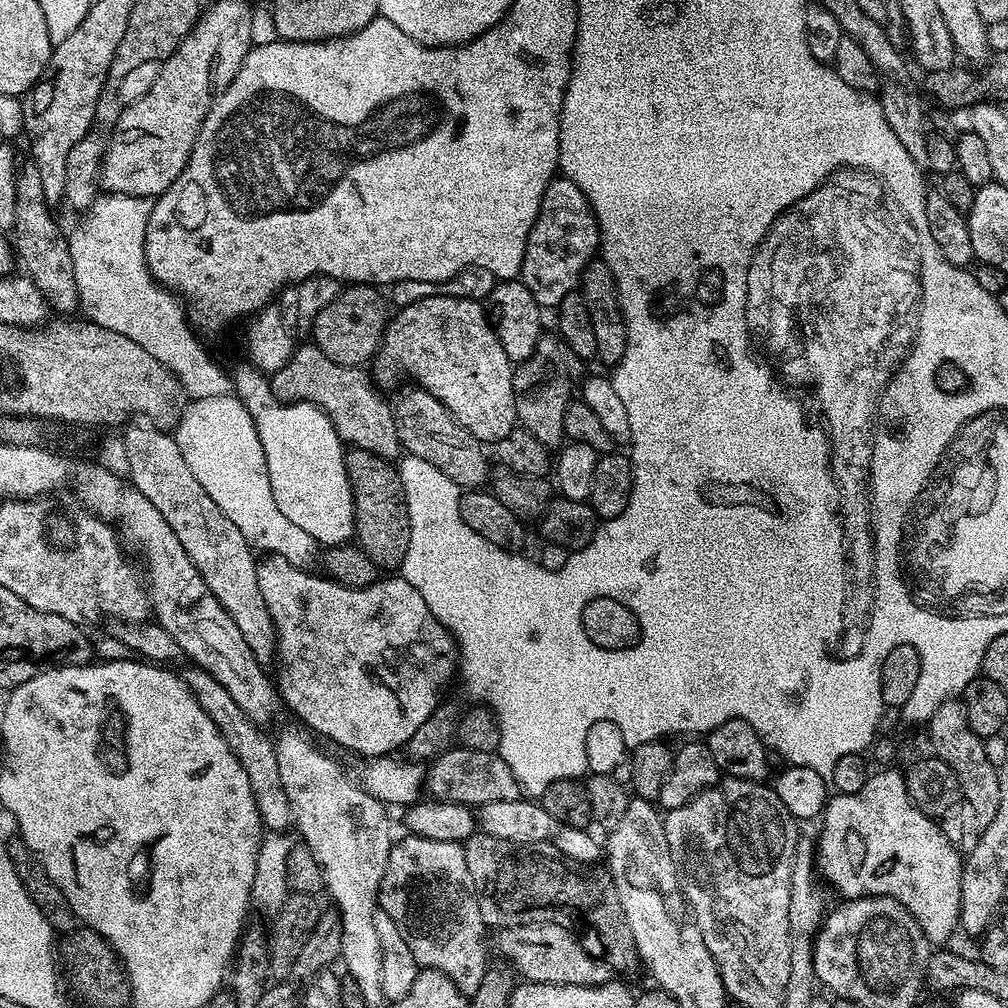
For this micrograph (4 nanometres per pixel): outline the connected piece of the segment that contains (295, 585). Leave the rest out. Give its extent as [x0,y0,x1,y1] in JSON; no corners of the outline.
[256,552,458,758]

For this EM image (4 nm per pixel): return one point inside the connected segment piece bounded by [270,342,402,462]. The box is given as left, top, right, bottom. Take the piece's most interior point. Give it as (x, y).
(349, 397)

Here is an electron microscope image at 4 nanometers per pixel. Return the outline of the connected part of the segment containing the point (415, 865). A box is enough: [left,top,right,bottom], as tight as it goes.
[379,834,490,998]

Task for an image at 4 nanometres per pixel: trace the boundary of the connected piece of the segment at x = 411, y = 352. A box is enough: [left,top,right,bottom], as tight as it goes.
[370,296,517,442]

